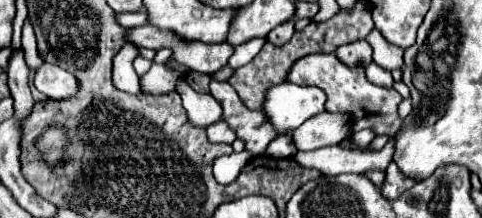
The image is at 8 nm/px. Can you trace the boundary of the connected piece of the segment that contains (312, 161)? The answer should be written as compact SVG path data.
M393 139L381 151L347 151L337 145L321 147L313 151L299 151L293 159L303 167L317 169L325 175L335 176L343 173L365 173L371 169L385 171L393 155Z

